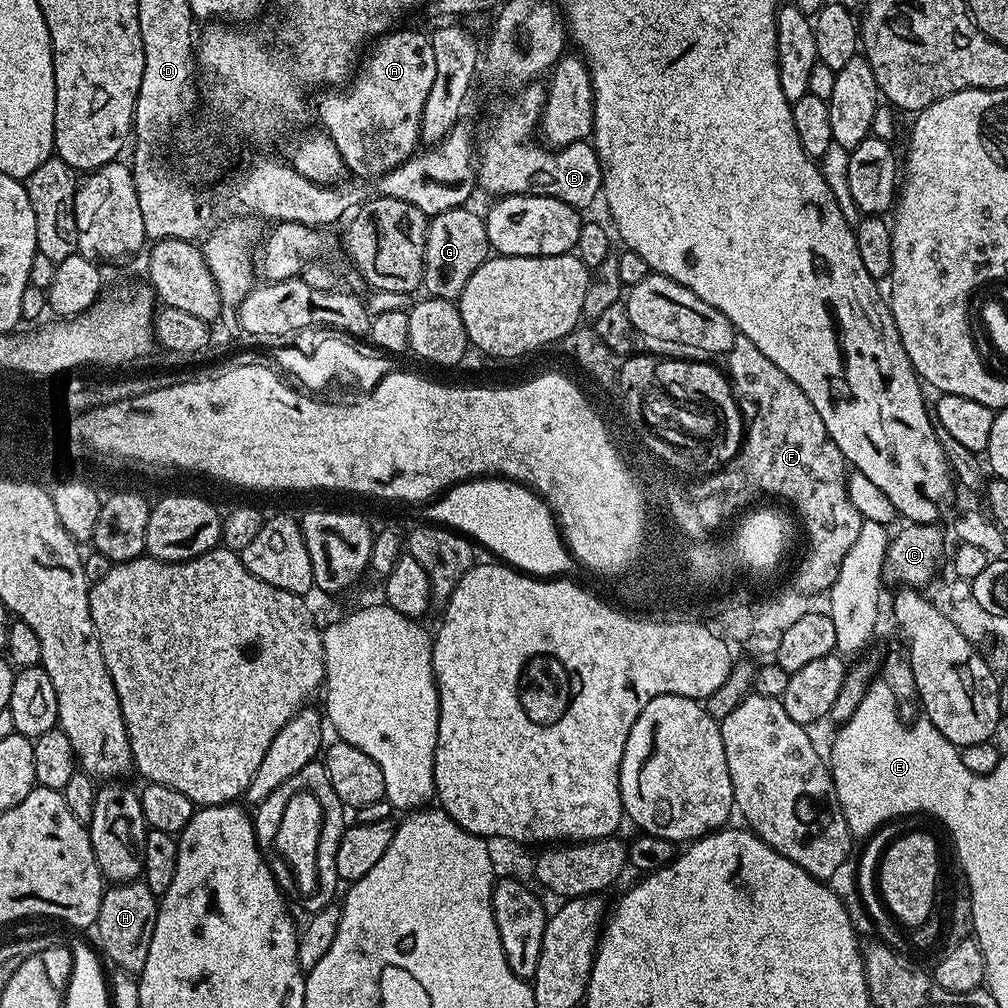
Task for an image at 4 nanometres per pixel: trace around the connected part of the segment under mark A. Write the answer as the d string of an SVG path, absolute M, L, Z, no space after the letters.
M389 31L379 37L363 53L347 86L339 90L325 91L328 93L316 104L316 116L321 124L319 127L332 139L334 146L338 146L338 154L342 154L342 162L353 177L382 177L404 160L409 160L421 143L420 123L423 107L435 78L434 50L427 35L423 36L420 32L396 31Z

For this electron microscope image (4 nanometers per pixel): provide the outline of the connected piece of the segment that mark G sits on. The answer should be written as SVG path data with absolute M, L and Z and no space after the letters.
M465 206L446 210L442 214L431 217L428 221L428 233L425 240L425 268L423 291L429 297L438 300L459 301L462 290L466 290L466 282L474 275L474 270L482 266L490 258L490 245L485 217L471 212L471 207Z

